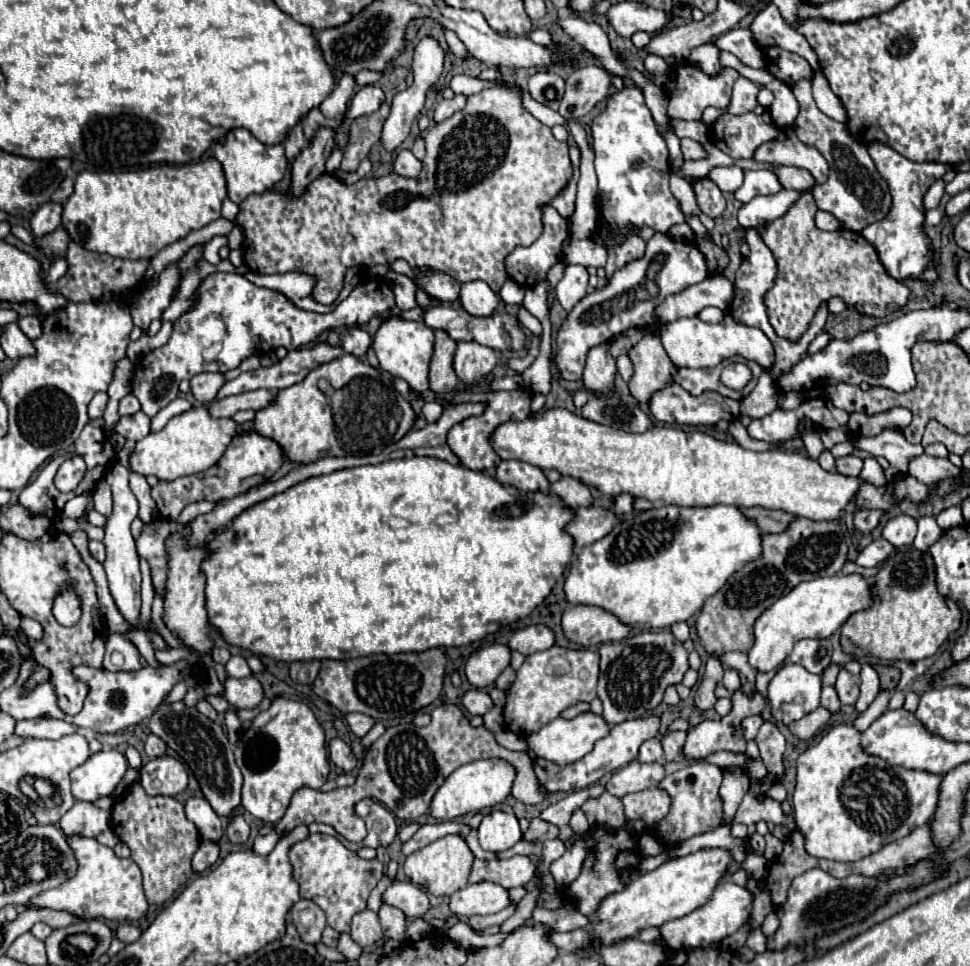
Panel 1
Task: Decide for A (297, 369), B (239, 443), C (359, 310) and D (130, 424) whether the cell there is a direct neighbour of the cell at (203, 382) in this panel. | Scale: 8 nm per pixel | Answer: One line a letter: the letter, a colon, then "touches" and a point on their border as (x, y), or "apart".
A: touches (220, 389)
B: apart
C: touches (208, 371)
D: apart

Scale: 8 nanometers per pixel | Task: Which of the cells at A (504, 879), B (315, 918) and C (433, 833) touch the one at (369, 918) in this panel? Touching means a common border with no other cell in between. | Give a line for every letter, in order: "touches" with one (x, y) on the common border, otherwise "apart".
A: apart
B: apart
C: apart

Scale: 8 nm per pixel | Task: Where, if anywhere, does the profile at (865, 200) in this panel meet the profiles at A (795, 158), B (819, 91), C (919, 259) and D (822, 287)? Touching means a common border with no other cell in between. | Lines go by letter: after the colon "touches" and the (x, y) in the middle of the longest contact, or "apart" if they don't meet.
A: touches (817, 149)
B: touches (819, 108)
C: touches (886, 186)
D: touches (851, 230)

